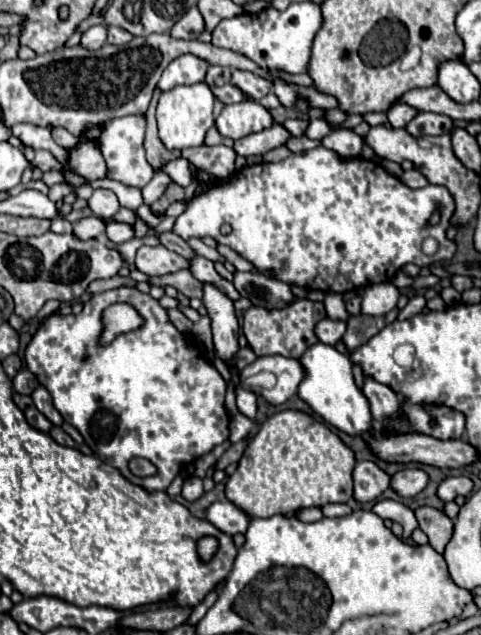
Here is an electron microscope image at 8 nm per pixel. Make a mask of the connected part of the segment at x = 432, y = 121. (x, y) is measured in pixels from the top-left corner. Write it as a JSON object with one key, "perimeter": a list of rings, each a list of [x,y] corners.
{"perimeter":[[[418,113],[408,125],[406,131],[412,137],[424,137],[424,135],[442,135],[452,131],[452,119],[438,113]]]}

